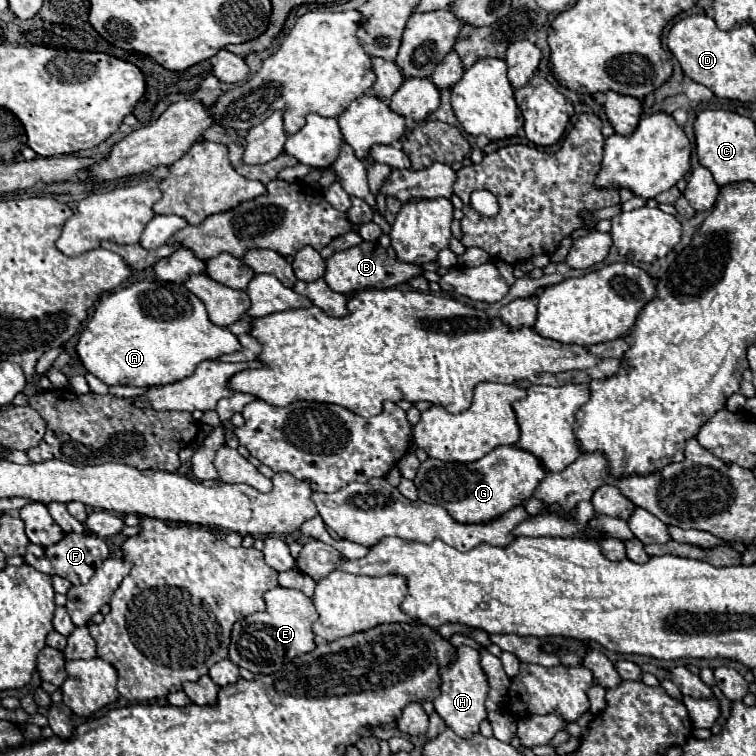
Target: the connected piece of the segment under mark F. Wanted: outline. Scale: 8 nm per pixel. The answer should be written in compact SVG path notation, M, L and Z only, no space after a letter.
M66 534L58 544L50 546L50 548L42 548L36 544L30 544L26 548L26 564L30 564L32 568L36 568L38 572L46 572L46 574L58 574L66 580L70 580L72 584L86 584L86 580L92 578L92 574L96 572L98 564L102 564L102 560L108 558L108 546L102 538L98 536L82 536L82 534Z

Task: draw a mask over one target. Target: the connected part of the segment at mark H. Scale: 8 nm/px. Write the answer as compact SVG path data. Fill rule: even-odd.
M458 646L458 654L456 660L444 668L440 668L440 678L442 678L442 686L440 686L440 696L432 700L434 710L438 712L438 716L446 722L446 726L450 730L454 730L458 736L462 738L470 738L472 734L478 732L480 722L486 718L486 694L488 694L488 680L486 674L480 666L480 654L476 648L472 646Z

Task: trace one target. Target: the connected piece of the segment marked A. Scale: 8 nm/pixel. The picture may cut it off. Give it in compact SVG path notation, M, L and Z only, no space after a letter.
M160 280L136 282L102 296L94 308L92 318L88 320L86 328L80 332L80 338L76 342L76 354L82 366L108 386L170 384L174 380L190 376L190 372L194 372L194 368L202 360L214 360L218 356L236 352L238 348L242 348L238 344L238 338L230 330L210 324L202 300L198 300L192 292L186 292L184 284L160 282Z

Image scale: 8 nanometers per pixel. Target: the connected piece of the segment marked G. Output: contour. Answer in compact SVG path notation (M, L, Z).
M498 446L470 464L428 458L420 464L414 484L422 502L444 506L456 522L478 524L492 520L530 498L534 488L542 482L542 476L546 476L546 472L538 468L538 460L534 460L534 456L526 456L526 452L518 452L514 446Z

